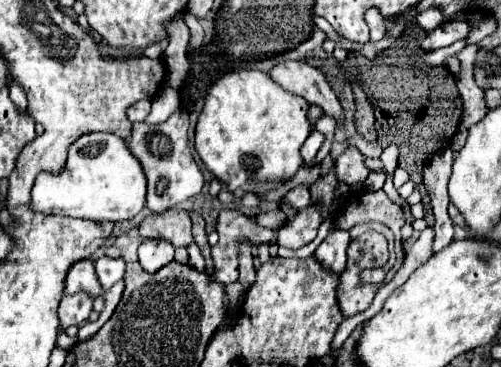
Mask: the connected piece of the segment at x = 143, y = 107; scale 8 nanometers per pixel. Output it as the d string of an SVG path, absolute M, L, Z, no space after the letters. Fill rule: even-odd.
M144 99L144 101L140 101L140 103L134 103L134 105L126 111L126 115L128 115L128 119L130 119L132 123L144 121L144 119L148 117L148 113L150 113L150 101L148 101L148 99Z

